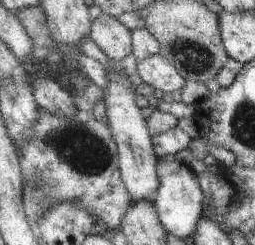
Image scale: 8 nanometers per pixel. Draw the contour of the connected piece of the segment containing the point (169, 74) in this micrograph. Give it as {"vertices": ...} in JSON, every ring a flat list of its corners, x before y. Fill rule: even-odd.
{"vertices":[[161,54,148,56,137,62,138,73,146,84,152,88,160,89,163,93,182,91,186,80,174,65,166,61]]}

